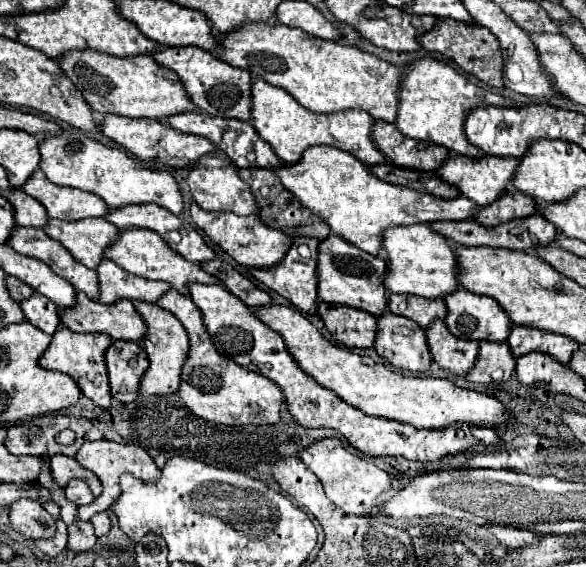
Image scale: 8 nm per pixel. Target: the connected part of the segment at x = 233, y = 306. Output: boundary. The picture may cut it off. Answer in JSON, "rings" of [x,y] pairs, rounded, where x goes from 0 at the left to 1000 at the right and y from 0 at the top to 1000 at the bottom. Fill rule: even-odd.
{"rings":[[[324,499],[321,517],[331,538],[341,545],[355,591],[362,594],[365,612],[375,626],[392,630],[416,651],[437,654],[461,672],[468,672],[481,693],[491,728],[512,746],[515,753],[563,753],[584,764],[594,781],[628,802],[686,802],[703,813],[737,817],[751,813],[758,802],[775,802],[782,795],[795,795],[809,785],[846,785],[850,767],[836,753],[812,753],[812,750],[768,750],[765,757],[710,757],[693,746],[676,746],[669,739],[652,735],[628,735],[614,721],[587,711],[567,690],[546,683],[532,665],[526,665],[488,619],[485,601],[474,587],[451,577],[451,570],[430,552],[427,541],[413,538],[410,527],[396,524],[379,503],[345,503]]]}

